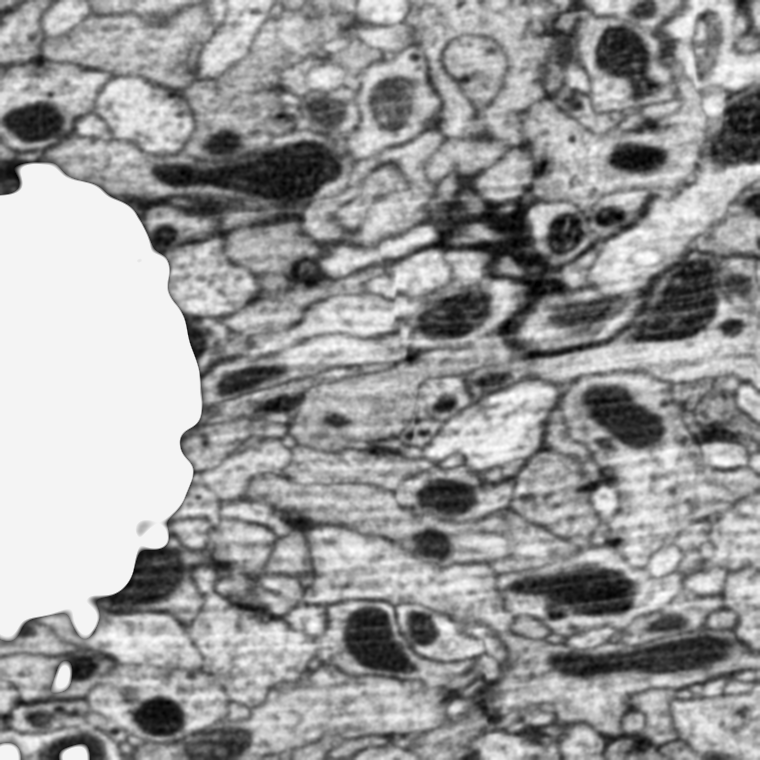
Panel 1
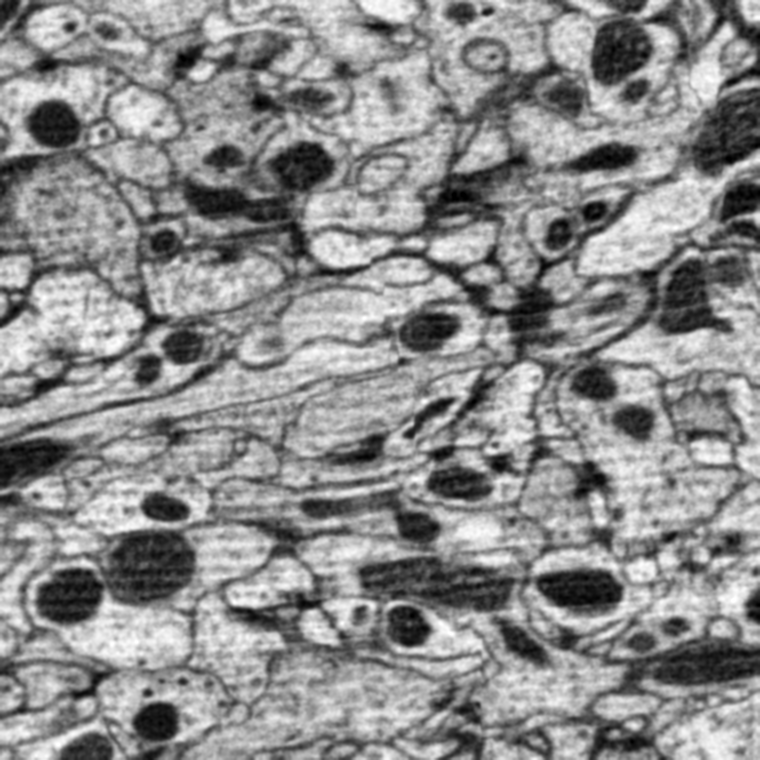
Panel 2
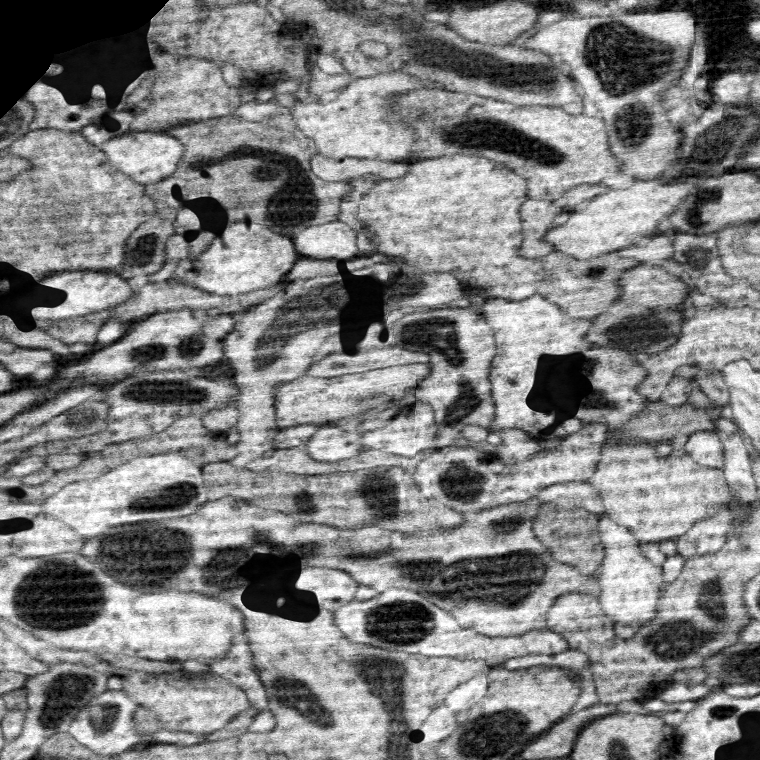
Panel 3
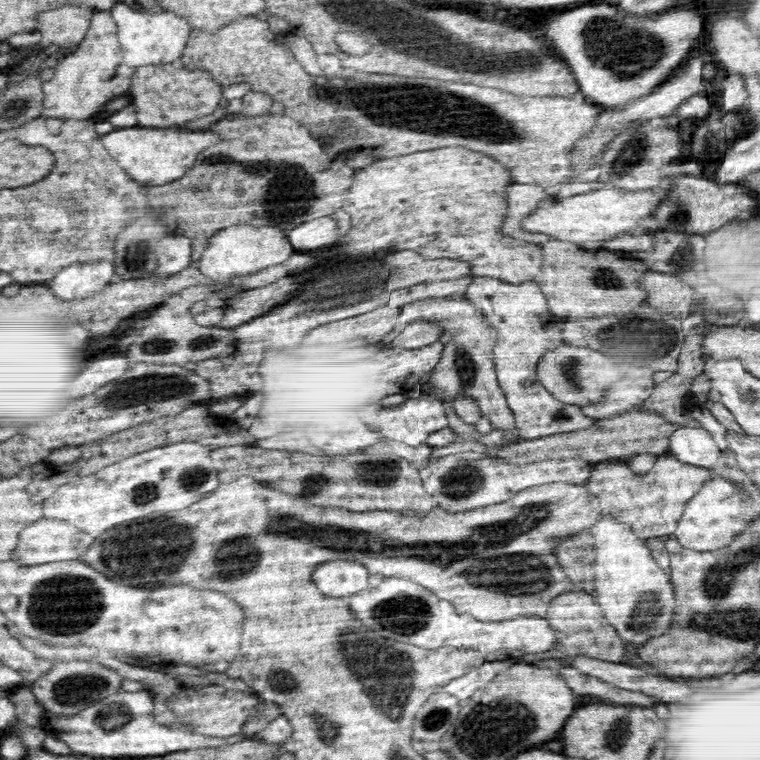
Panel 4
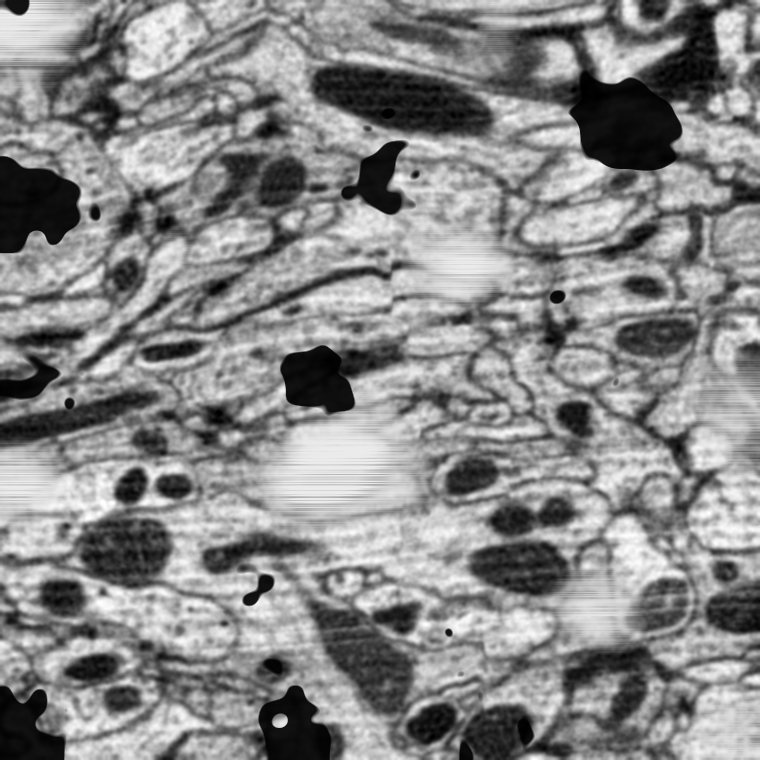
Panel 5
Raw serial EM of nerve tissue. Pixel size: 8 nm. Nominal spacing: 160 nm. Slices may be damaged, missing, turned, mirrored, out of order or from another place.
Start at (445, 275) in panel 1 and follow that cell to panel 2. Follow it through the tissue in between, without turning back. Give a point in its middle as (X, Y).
(404, 269)

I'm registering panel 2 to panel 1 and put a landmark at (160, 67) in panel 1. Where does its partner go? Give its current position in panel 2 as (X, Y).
(159, 68)

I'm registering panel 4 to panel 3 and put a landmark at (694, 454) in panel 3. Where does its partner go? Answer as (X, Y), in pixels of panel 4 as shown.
(685, 453)

